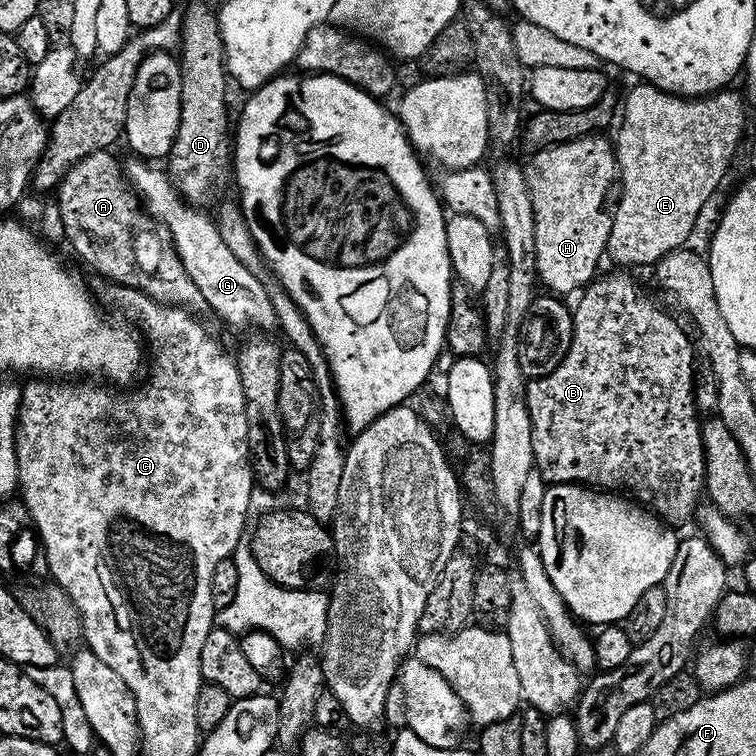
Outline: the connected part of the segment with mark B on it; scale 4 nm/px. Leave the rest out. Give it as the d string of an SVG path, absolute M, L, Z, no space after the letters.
M631 275L608 276L597 279L579 297L580 305L574 308L572 325L572 349L568 356L550 374L541 380L533 380L528 386L528 405L530 406L530 422L534 426L534 454L536 468L544 478L545 485L574 484L587 486L592 490L603 490L608 494L623 494L635 503L651 510L669 526L693 523L698 509L706 496L706 462L704 461L704 430L702 419L696 413L696 352L692 349L692 340L680 329L680 324L672 316L667 316L646 293L631 280Z

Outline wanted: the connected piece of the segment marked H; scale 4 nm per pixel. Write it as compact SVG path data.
M604 134L587 136L578 142L559 144L545 152L535 153L526 164L530 198L534 204L536 219L536 271L541 285L544 284L549 293L560 298L568 298L571 292L579 293L587 289L597 279L596 267L600 259L605 259L610 234L612 233L613 217L604 213L608 204L608 191L618 180L618 161L613 141Z

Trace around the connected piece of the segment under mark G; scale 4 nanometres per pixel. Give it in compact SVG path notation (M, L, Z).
M132 158L126 164L126 179L138 193L147 215L157 225L165 224L160 226L166 229L175 244L176 252L182 258L182 266L186 266L186 274L190 274L198 290L202 290L202 298L206 298L208 308L216 311L232 328L275 329L278 323L265 281L260 281L261 277L257 273L246 270L246 266L234 258L230 246L226 246L222 238L217 221L200 212L204 210L189 204L172 183L169 173L159 172L156 168L159 167Z

